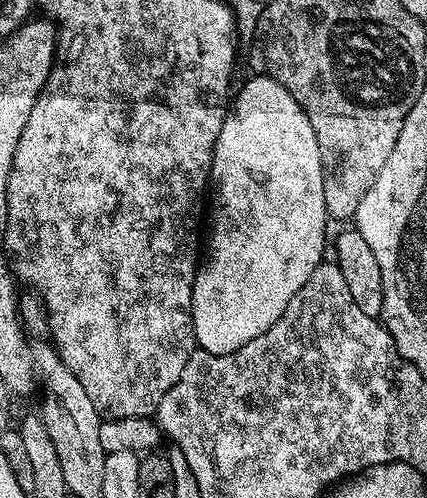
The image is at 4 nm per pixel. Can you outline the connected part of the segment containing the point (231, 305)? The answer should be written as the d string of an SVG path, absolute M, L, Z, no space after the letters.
M248 78L230 103L213 148L209 179L211 239L206 239L205 257L198 263L193 284L195 340L198 349L210 354L237 352L237 348L273 328L289 300L301 292L305 280L324 261L323 249L329 246L321 148L317 148L313 124L309 124L301 104L275 78Z

